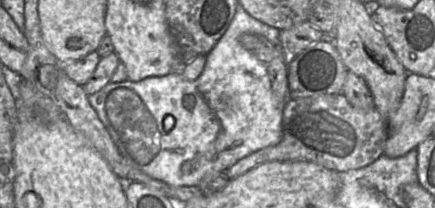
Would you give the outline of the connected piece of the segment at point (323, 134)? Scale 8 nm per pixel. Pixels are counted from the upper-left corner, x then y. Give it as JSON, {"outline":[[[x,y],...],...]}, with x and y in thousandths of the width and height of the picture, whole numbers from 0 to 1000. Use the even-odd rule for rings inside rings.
{"outline":[[[786,442],[662,471],[651,505],[646,678],[568,745],[515,827],[533,865],[618,774],[710,774],[756,817],[795,827],[834,808],[880,745],[890,659],[890,582],[864,514],[848,529],[816,519]]]}

